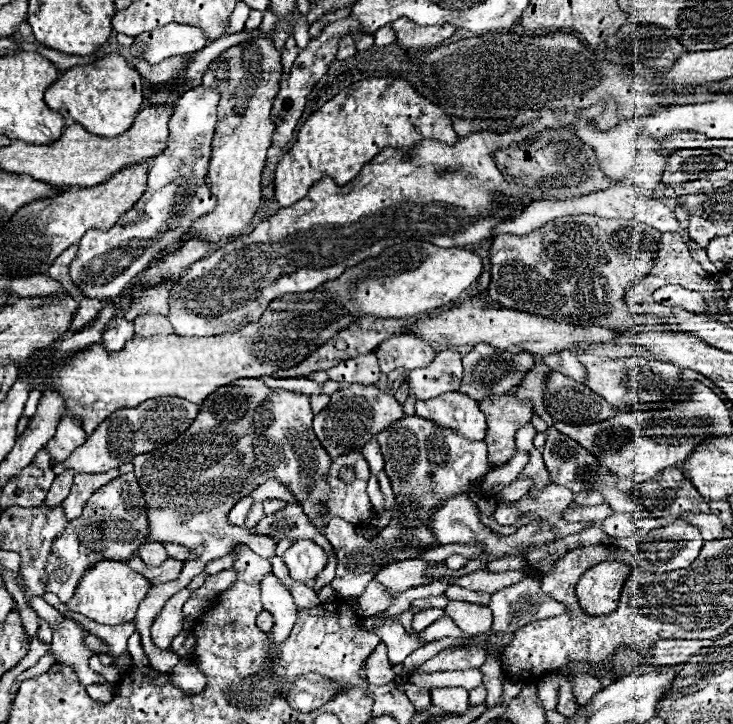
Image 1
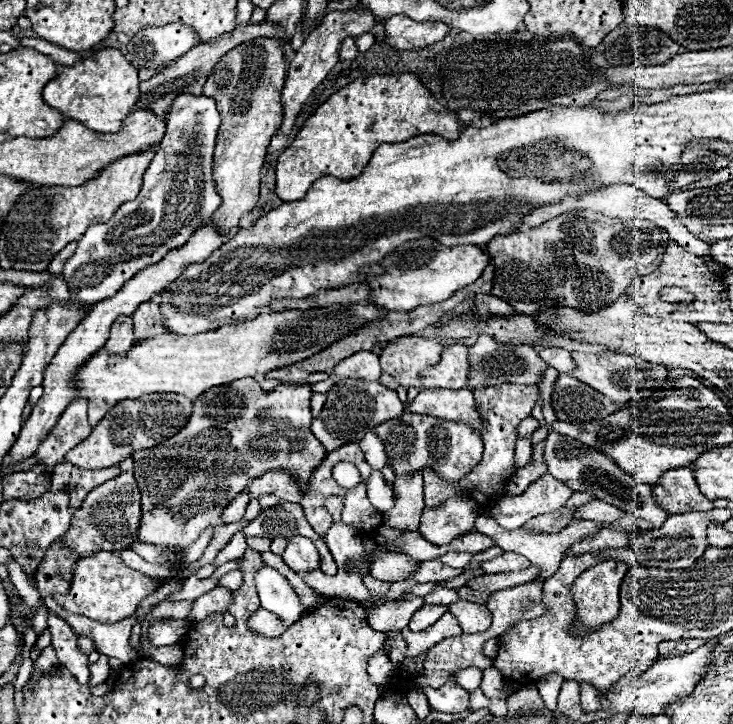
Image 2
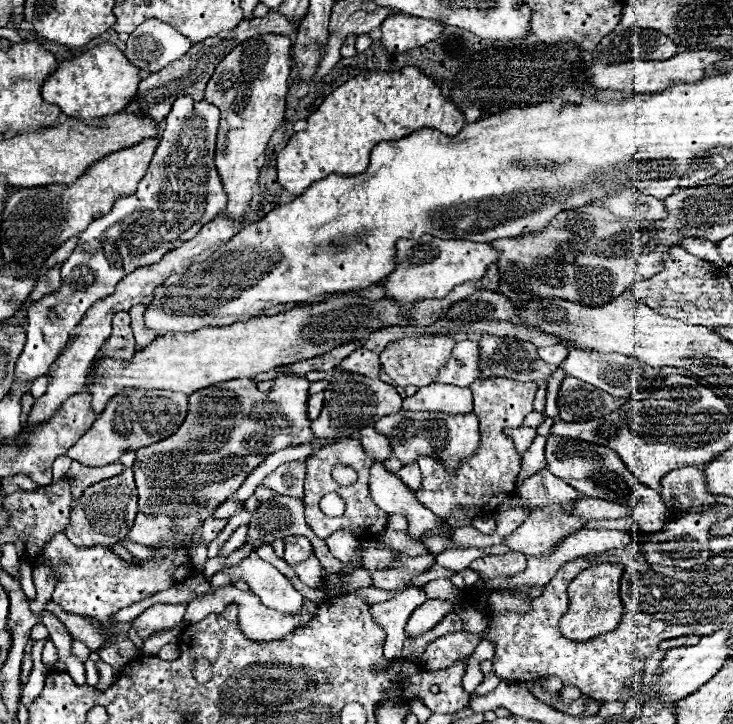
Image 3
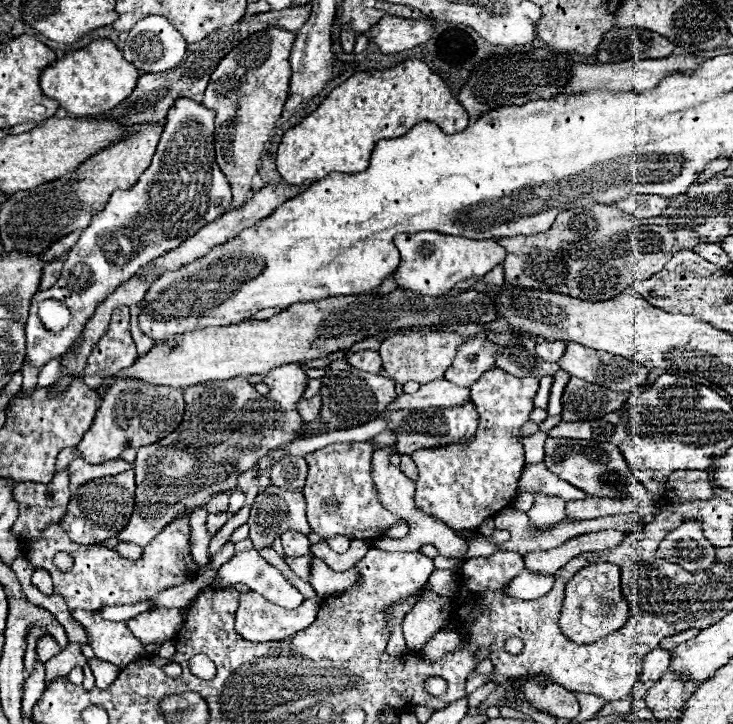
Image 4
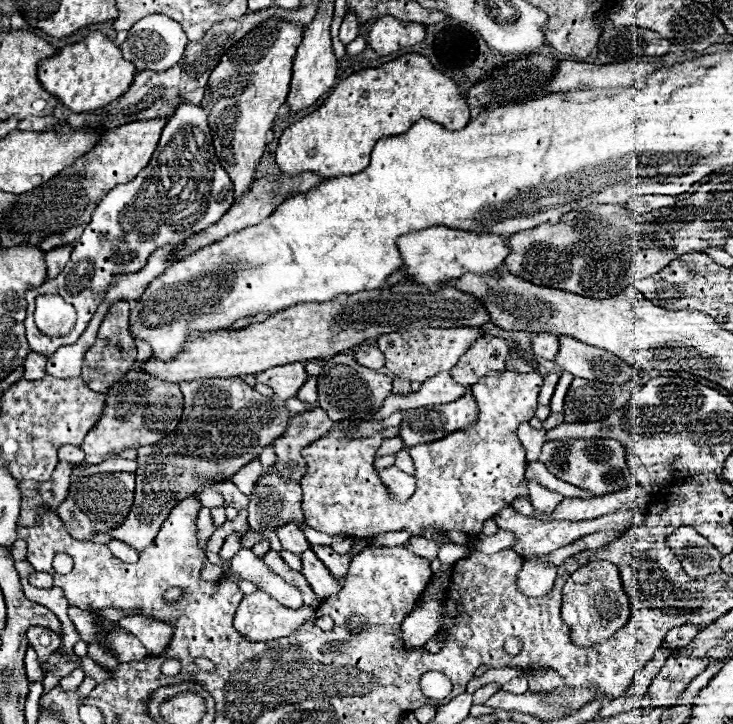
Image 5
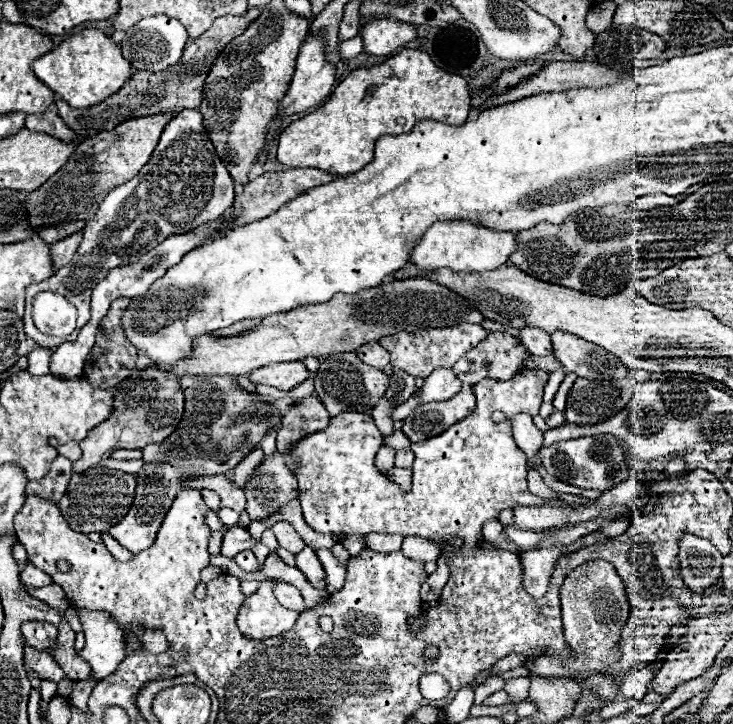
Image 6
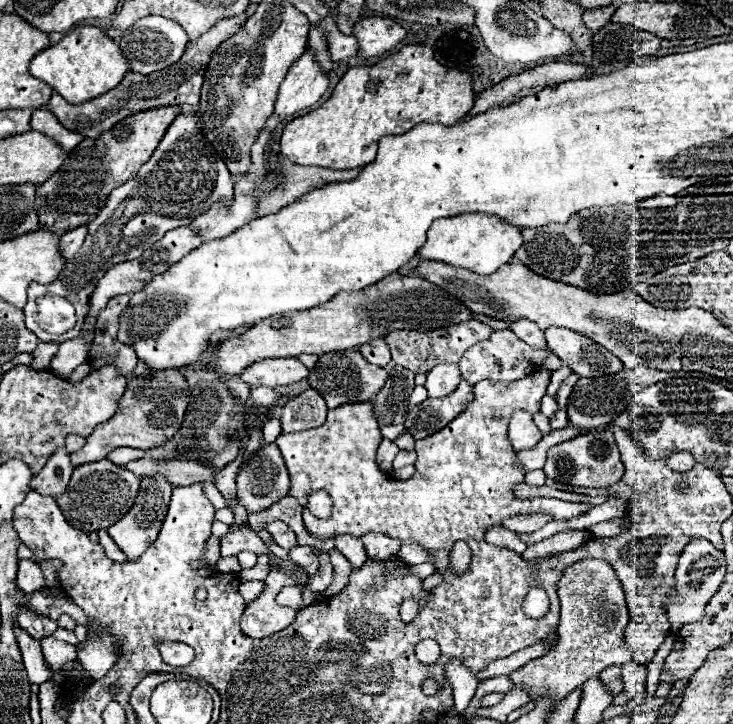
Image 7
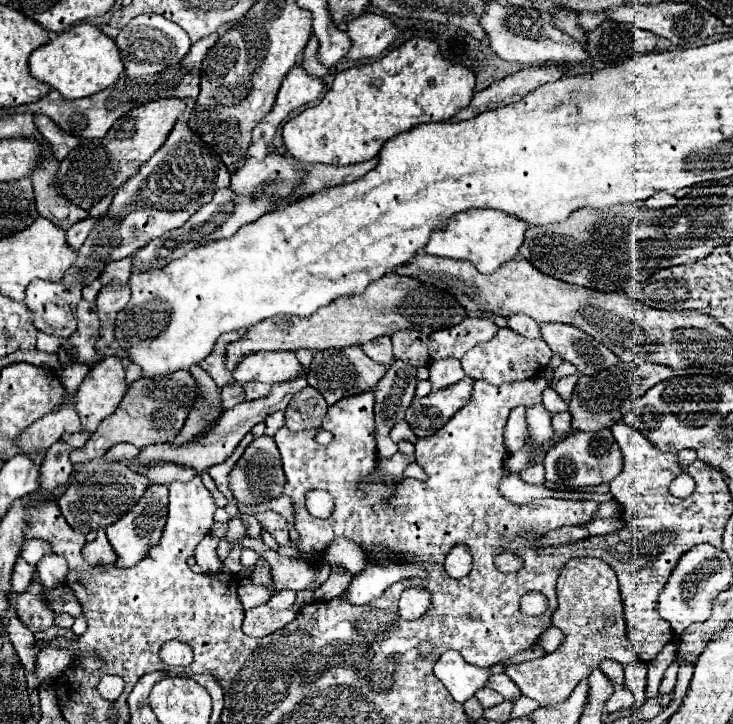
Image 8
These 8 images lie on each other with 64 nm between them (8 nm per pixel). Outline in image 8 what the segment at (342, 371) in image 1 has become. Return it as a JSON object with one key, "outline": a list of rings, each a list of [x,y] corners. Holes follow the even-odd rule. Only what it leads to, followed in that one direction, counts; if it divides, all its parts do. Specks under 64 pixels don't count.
{"outline":[[[380,336],[372,342],[366,342],[362,346],[362,350],[366,352],[368,358],[372,358],[374,362],[380,362],[380,364],[388,364],[394,356],[392,356],[392,340],[388,336]]]}

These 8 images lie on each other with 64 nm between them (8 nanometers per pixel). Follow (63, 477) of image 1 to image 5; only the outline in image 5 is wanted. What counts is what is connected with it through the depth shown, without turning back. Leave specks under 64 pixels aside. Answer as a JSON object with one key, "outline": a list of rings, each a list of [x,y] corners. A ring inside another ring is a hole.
{"outline":[[[66,444],[62,448],[58,448],[58,458],[60,460],[66,460],[70,464],[78,464],[84,460],[84,452],[78,448],[78,446],[72,446],[72,444]]]}

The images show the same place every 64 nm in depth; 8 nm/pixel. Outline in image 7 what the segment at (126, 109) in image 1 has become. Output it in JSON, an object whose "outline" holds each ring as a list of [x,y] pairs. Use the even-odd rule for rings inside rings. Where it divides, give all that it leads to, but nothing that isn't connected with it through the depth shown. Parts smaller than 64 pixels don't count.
{"outline":[[[96,26],[76,28],[74,32],[66,34],[60,42],[38,52],[30,62],[30,74],[52,86],[52,90],[70,104],[92,100],[98,94],[116,88],[126,72],[126,58],[122,56],[118,44]]]}

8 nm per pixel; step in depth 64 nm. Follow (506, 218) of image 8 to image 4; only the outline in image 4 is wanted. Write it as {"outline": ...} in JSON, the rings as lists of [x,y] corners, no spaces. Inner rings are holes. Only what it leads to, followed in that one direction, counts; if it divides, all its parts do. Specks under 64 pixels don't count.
{"outline":[[[416,232],[416,234],[398,234],[396,248],[400,250],[400,266],[396,270],[396,284],[404,290],[414,290],[428,296],[442,296],[454,288],[456,282],[466,278],[478,278],[488,274],[494,266],[502,264],[506,250],[494,240],[472,240],[464,236],[440,234],[440,232]]]}

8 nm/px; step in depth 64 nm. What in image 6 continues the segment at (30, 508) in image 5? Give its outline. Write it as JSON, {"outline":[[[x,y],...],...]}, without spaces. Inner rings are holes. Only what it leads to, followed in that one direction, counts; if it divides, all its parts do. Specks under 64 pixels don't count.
{"outline":[[[56,456],[44,478],[30,480],[26,484],[26,494],[36,494],[44,500],[58,502],[68,488],[70,476],[72,476],[72,462],[64,456]]]}

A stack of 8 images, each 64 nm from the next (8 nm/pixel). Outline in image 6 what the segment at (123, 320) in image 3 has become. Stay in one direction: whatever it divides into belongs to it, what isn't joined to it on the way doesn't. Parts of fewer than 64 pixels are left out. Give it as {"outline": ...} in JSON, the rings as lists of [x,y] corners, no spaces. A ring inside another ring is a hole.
{"outline":[[[118,298],[112,302],[108,314],[102,318],[100,326],[98,326],[98,334],[96,334],[96,344],[92,346],[86,366],[84,366],[84,376],[100,388],[110,388],[118,382],[122,382],[124,378],[128,378],[134,372],[134,364],[136,364],[136,348],[124,338],[124,330],[122,330],[122,314],[128,308],[130,298]]]}

